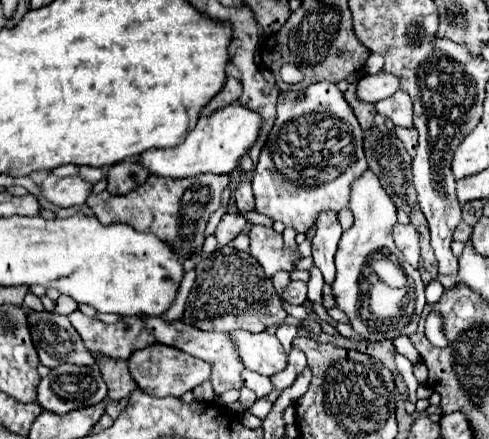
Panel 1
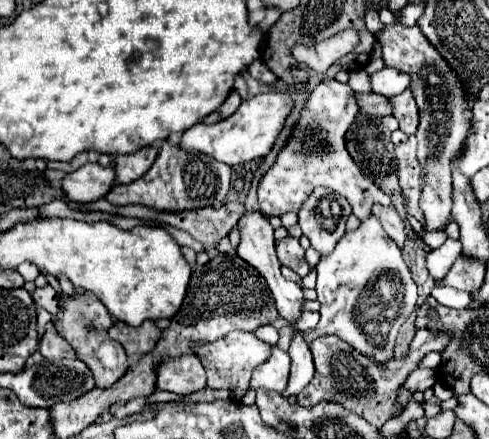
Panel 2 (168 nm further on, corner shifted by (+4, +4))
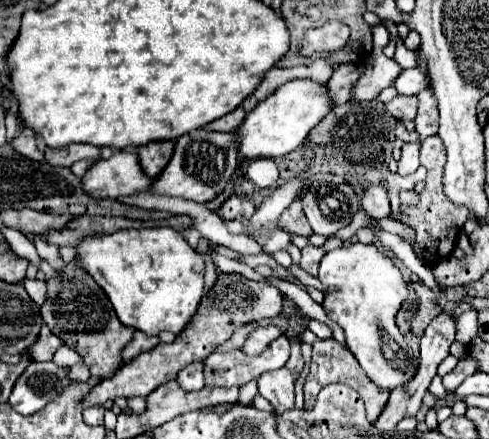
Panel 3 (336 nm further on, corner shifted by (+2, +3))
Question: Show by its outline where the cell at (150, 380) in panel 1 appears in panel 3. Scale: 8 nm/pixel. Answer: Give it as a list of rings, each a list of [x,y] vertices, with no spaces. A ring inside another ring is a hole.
[[[193,363],[187,365],[185,369],[181,369],[181,373],[177,375],[177,383],[185,389],[185,391],[199,391],[203,389],[203,363]]]

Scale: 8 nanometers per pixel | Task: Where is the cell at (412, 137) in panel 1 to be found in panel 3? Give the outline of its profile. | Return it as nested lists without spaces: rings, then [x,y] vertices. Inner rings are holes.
[[[437,135],[425,139],[421,143],[421,165],[427,169],[427,179],[425,179],[425,191],[421,193],[421,203],[415,209],[405,209],[403,207],[403,223],[411,225],[417,231],[417,245],[415,251],[429,263],[441,261],[441,257],[447,257],[451,249],[455,247],[457,235],[463,227],[463,223],[469,217],[467,209],[461,209],[449,201],[449,197],[443,193],[443,168],[446,160],[446,151],[443,143]]]

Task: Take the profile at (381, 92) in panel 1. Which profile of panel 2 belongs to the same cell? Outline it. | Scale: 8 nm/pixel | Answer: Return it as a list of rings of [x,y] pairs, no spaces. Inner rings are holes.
[[[383,68],[375,74],[371,74],[373,92],[383,94],[383,96],[397,96],[399,92],[409,88],[409,82],[411,82],[411,76],[395,70],[395,68]]]

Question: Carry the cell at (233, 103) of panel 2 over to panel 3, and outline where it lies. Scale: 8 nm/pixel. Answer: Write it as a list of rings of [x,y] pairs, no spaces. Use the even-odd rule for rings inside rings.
[[[237,107],[235,111],[231,111],[231,113],[215,119],[213,123],[205,125],[205,129],[209,129],[209,131],[233,131],[233,129],[237,129],[237,125],[241,125],[243,117],[245,117],[243,107]]]

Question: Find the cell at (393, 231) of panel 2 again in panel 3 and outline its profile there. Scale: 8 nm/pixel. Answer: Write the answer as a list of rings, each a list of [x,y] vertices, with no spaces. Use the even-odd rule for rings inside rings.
[[[375,185],[375,187],[367,189],[367,191],[363,193],[361,205],[363,205],[363,209],[365,209],[371,217],[375,217],[375,215],[391,215],[389,197],[387,197],[387,191],[385,191],[381,185]]]

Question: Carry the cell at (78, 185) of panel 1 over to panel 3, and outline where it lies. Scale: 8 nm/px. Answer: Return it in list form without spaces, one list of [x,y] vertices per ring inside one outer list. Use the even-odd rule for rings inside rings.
[[[117,151],[109,159],[93,163],[81,177],[81,187],[93,199],[119,199],[147,189],[149,181],[141,173],[135,153]]]

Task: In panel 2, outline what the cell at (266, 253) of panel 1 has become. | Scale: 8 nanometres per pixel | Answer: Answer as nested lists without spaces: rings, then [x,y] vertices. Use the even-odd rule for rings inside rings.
[[[287,236],[287,238],[283,238],[281,242],[277,242],[277,256],[279,256],[279,262],[281,262],[281,264],[289,266],[289,268],[291,268],[293,272],[297,272],[301,278],[305,278],[305,276],[313,270],[313,266],[307,264],[307,260],[305,260],[305,250],[301,248],[301,244],[299,244],[297,238]]]

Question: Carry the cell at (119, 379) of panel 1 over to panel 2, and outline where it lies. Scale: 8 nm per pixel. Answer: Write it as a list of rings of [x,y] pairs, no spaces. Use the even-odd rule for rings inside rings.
[[[77,290],[75,296],[61,294],[59,308],[61,312],[53,318],[55,328],[59,328],[57,334],[61,334],[73,346],[73,350],[77,352],[77,358],[81,358],[89,366],[89,370],[93,372],[95,384],[99,388],[113,386],[127,372],[127,356],[123,346],[111,340],[107,334],[107,330],[115,324],[113,316],[107,312],[103,302],[91,296],[91,292],[83,292],[83,290]]]

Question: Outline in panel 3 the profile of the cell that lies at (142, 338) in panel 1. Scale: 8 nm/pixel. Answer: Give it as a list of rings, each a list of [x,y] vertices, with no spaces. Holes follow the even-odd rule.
[[[135,331],[135,335],[133,335],[133,339],[129,341],[129,345],[123,349],[123,363],[125,363],[125,361],[131,361],[133,357],[137,357],[137,355],[149,351],[149,349],[153,349],[157,343],[159,343],[159,337],[155,337],[155,335],[145,335],[145,333],[141,333],[141,331]]]

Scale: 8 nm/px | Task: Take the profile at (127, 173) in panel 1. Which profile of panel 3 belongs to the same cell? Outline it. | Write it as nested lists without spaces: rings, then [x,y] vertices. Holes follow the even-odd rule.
[[[155,141],[149,145],[141,145],[137,149],[139,165],[147,177],[157,177],[161,173],[161,167],[169,163],[169,157],[173,155],[173,141]]]

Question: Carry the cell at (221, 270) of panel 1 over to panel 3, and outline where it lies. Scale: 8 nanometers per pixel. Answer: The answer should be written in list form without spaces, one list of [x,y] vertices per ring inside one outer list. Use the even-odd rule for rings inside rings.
[[[219,273],[213,287],[205,291],[205,299],[201,299],[197,313],[193,315],[189,325],[177,335],[177,339],[173,343],[159,343],[151,351],[141,353],[129,363],[123,363],[113,377],[103,379],[95,387],[91,387],[91,391],[81,401],[83,409],[103,405],[105,401],[113,401],[117,397],[147,397],[157,387],[173,381],[185,365],[205,361],[209,353],[213,353],[219,345],[231,339],[235,329],[257,323],[261,319],[277,317],[281,313],[281,307],[283,297],[279,289],[267,283],[249,281],[245,275],[239,273]]]

